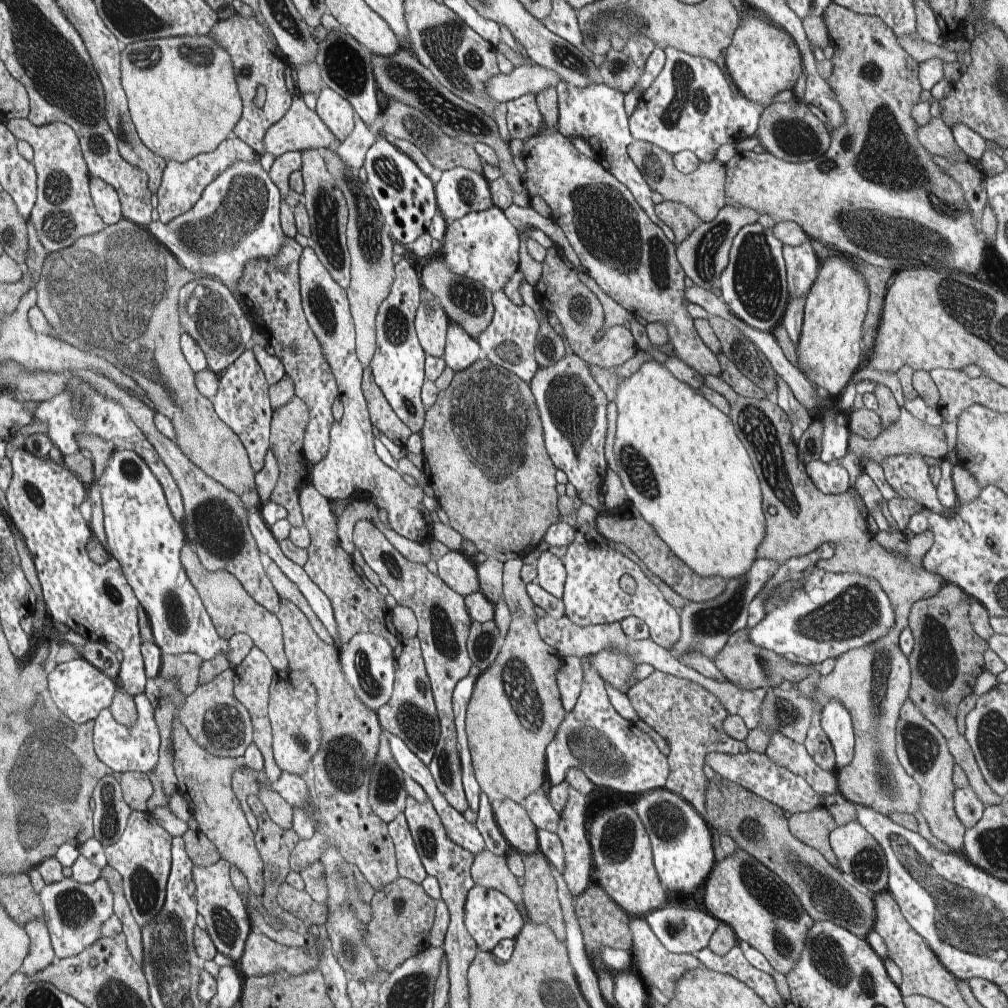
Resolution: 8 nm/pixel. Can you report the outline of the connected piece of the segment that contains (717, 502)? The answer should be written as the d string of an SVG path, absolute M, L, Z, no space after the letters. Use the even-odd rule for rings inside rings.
M655 359L643 363L630 377L622 379L615 392L615 408L617 409L617 423L615 424L616 442L614 442L614 454L616 454L616 466L618 466L618 476L628 498L628 504L635 508L644 519L646 519L661 536L667 545L691 568L694 573L703 577L720 575L724 580L745 575L756 558L756 549L762 542L765 535L765 514L762 508L761 484L756 474L756 469L752 464L752 459L748 450L736 434L732 419L726 414L722 414L716 406L704 397L704 395L694 392L694 387L688 383L680 381L670 370Z

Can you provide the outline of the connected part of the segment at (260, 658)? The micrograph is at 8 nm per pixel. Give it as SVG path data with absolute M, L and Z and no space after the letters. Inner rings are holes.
M252 647L248 656L233 668L234 677L234 696L247 708L253 724L253 743L258 746L262 756L265 757L264 771L270 782L275 783L283 773L278 766L273 755L273 734L271 729L271 720L268 716L269 690L275 685L277 670L272 666L270 660L258 647Z

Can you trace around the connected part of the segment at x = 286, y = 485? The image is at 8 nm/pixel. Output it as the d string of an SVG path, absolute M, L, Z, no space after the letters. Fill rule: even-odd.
M292 398L274 410L272 432L270 434L270 449L273 450L279 466L279 477L271 494L271 500L276 504L285 506L287 518L292 527L304 524L301 513L300 494L304 486L310 484L308 480L308 461L304 455L304 440L311 422L310 408L302 399Z

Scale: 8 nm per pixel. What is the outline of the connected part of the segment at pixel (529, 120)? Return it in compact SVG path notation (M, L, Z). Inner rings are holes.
M522 95L507 102L507 127L512 139L532 138L540 134L543 118L537 107L537 97Z

